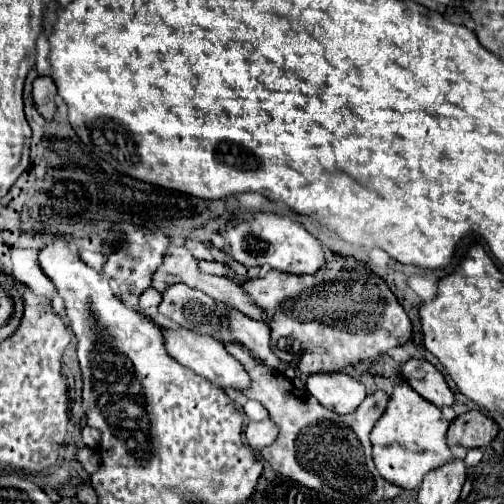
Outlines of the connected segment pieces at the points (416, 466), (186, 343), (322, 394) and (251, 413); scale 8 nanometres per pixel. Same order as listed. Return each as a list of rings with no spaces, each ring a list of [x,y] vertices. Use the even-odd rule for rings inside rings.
[[[401,380],[391,394],[385,414],[371,432],[373,458],[379,474],[401,488],[417,488],[429,470],[451,462],[453,454],[445,442],[447,428],[449,422],[443,418],[441,408],[419,396],[405,380]]]
[[[165,328],[165,334],[167,334],[167,352],[177,360],[181,362],[185,368],[193,370],[195,374],[207,378],[209,382],[213,382],[215,386],[227,390],[227,388],[233,388],[233,390],[247,390],[251,386],[251,376],[247,374],[247,370],[243,366],[239,366],[239,362],[225,350],[225,346],[211,338],[211,336],[203,336],[203,334],[197,334],[193,330],[173,330],[173,328]]]
[[[311,374],[307,378],[307,392],[319,400],[321,406],[337,414],[353,414],[365,400],[365,386],[349,374]]]
[[[249,400],[249,402],[245,404],[245,414],[247,414],[249,420],[253,420],[253,422],[263,422],[263,420],[269,418],[267,408],[263,408],[261,402],[257,402],[257,400]]]

